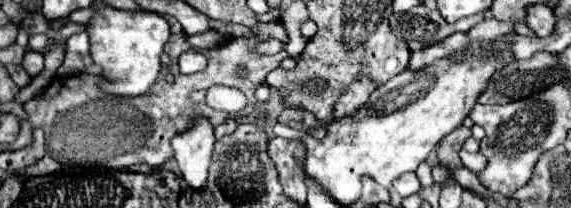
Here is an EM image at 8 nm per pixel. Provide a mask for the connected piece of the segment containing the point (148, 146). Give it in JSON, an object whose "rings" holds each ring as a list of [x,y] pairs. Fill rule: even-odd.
{"rings":[[[260,23],[254,31],[256,31],[256,39],[250,39],[250,41],[246,41],[246,39],[230,39],[224,45],[220,45],[218,49],[202,51],[202,55],[208,59],[208,67],[204,71],[192,73],[192,75],[180,75],[178,73],[178,67],[176,67],[176,61],[178,61],[178,55],[176,55],[176,35],[172,35],[168,45],[166,45],[166,53],[172,57],[172,65],[164,67],[160,77],[158,77],[156,87],[152,87],[146,95],[140,95],[140,97],[106,95],[98,87],[98,77],[90,75],[90,73],[78,73],[78,75],[72,75],[72,77],[56,77],[38,97],[34,97],[28,103],[24,103],[24,111],[40,111],[40,115],[32,115],[32,123],[28,123],[28,125],[42,127],[44,135],[46,135],[46,155],[36,165],[30,167],[32,173],[26,173],[26,179],[28,177],[50,175],[52,171],[70,169],[70,167],[78,167],[78,165],[84,165],[84,163],[88,163],[88,165],[102,165],[102,167],[110,167],[110,169],[128,169],[130,165],[138,165],[138,163],[144,163],[144,165],[150,165],[150,167],[160,167],[162,163],[166,163],[166,161],[170,161],[174,157],[174,151],[172,151],[172,145],[170,145],[172,137],[178,135],[178,133],[184,133],[188,127],[192,127],[192,123],[196,123],[196,117],[210,119],[210,123],[214,127],[218,127],[220,123],[224,123],[228,119],[236,119],[236,115],[228,115],[228,113],[216,111],[216,109],[212,109],[212,107],[206,104],[204,95],[206,95],[208,87],[216,85],[216,83],[234,85],[236,89],[240,89],[248,97],[248,107],[244,109],[244,117],[252,115],[254,105],[256,105],[254,91],[258,89],[258,85],[264,83],[264,77],[268,75],[268,71],[278,67],[282,63],[282,59],[288,57],[286,51],[280,51],[276,55],[260,55],[260,53],[256,53],[256,47],[262,41],[266,41],[266,39],[280,39],[282,43],[288,43],[288,33],[286,33],[286,29],[280,23]],[[252,59],[258,59],[258,63],[254,63],[254,65],[264,65],[262,63],[264,59],[266,59],[266,65],[272,61],[272,67],[266,67],[266,71],[262,71],[264,67],[254,67]],[[236,67],[248,69],[250,71],[248,79],[234,77],[234,69]],[[168,73],[174,75],[174,83],[166,81]]]}

